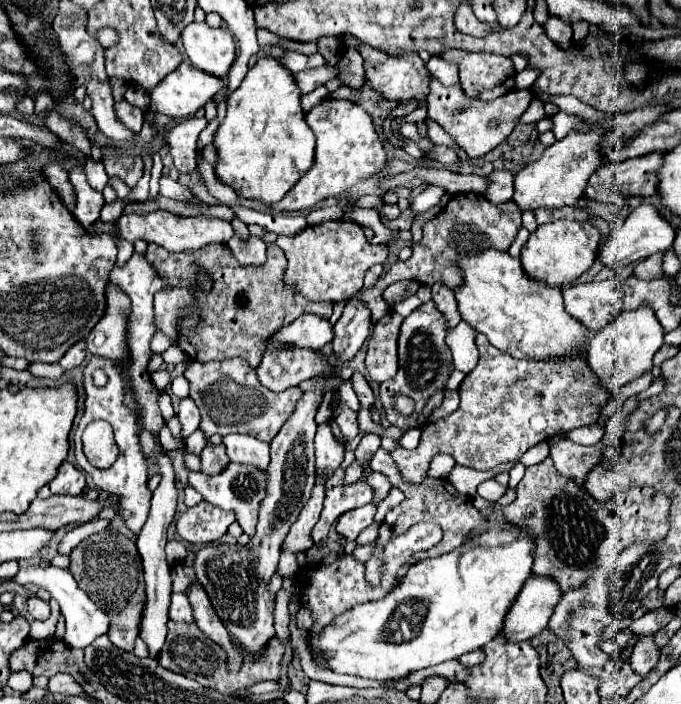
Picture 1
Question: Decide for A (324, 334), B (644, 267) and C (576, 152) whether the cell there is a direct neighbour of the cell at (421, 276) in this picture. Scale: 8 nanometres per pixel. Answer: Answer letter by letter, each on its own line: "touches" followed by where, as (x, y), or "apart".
A: apart
B: apart
C: touches (516, 206)

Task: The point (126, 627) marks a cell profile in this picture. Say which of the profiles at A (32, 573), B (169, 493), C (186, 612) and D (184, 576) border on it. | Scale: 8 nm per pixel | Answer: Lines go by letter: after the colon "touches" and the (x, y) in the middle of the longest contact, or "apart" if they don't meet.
A: touches (91, 598)
B: touches (143, 587)
C: apart
D: apart

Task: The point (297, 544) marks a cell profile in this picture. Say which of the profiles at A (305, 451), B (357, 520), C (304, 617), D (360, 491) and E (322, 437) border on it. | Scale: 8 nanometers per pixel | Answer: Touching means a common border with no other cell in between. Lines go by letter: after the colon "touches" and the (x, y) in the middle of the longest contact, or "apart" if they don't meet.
A: touches (294, 522)
B: apart
C: apart
D: touches (318, 517)
E: touches (323, 473)

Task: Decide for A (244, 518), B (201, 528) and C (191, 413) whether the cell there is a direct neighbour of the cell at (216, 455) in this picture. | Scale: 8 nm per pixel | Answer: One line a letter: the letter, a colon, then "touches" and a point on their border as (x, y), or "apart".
A: touches (216, 473)
B: apart
C: apart

